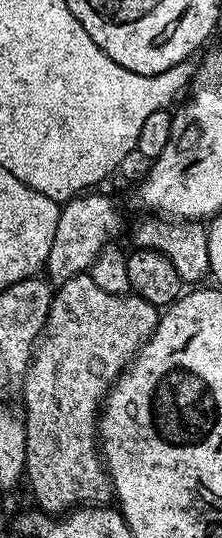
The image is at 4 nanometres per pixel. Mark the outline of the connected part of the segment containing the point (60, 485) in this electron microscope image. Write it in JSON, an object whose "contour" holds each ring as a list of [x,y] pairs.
{"contour":[[[90,273],[78,274],[58,283],[51,299],[47,323],[33,347],[31,363],[23,375],[23,406],[27,409],[27,465],[25,482],[31,485],[34,505],[38,509],[59,516],[80,506],[107,504],[112,501],[111,480],[101,457],[97,437],[97,415],[107,391],[115,379],[127,369],[127,363],[151,339],[161,314],[153,305],[139,298],[134,292],[110,294],[93,284]]]}

